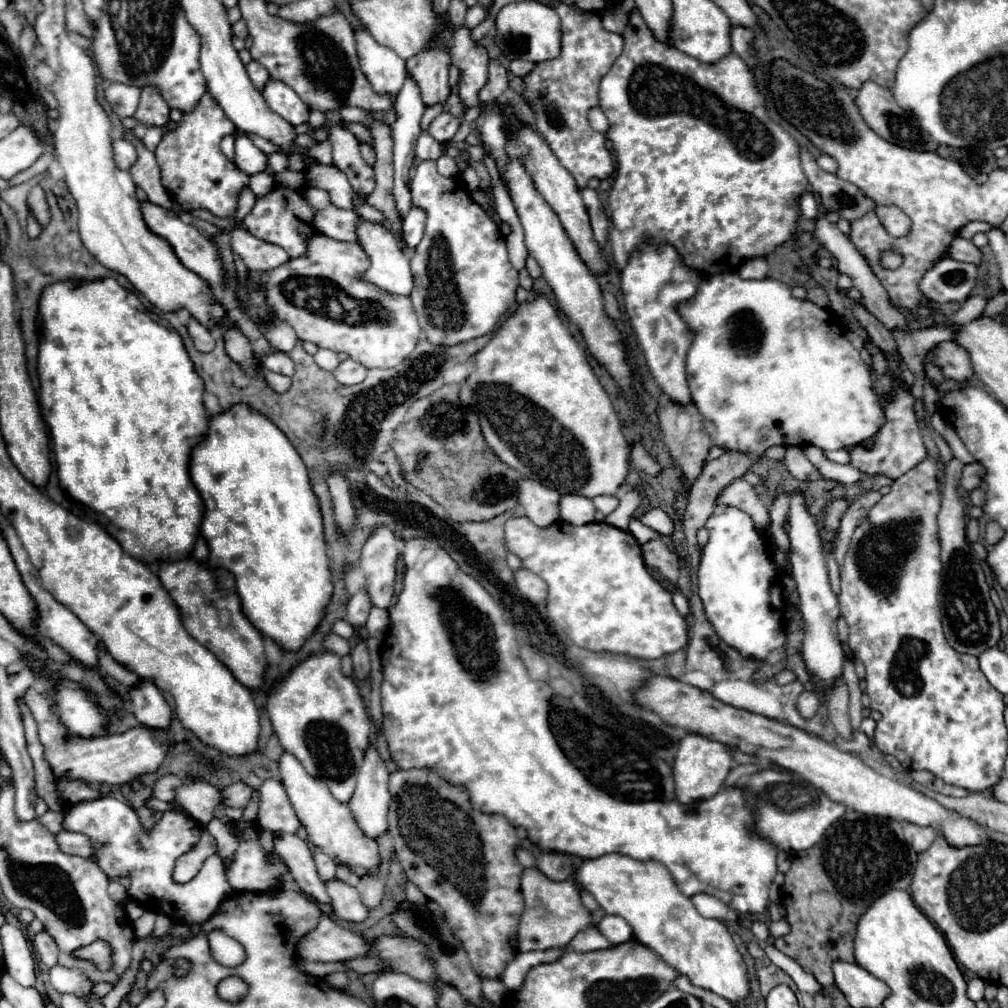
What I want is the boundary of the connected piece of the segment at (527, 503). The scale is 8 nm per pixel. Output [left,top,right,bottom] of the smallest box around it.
[517,478,559,528]

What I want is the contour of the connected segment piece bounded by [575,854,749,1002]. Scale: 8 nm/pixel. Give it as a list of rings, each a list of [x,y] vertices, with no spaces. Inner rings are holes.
[[[605,854],[605,856],[593,858],[593,860],[583,860],[583,864],[575,872],[575,880],[581,884],[581,888],[585,888],[587,892],[591,892],[595,896],[595,900],[607,914],[623,916],[631,924],[633,934],[641,944],[655,950],[667,964],[671,964],[675,970],[679,970],[683,976],[687,976],[695,986],[713,990],[715,994],[729,998],[731,1002],[737,1002],[749,994],[747,966],[745,966],[741,954],[737,952],[727,926],[721,920],[703,918],[695,910],[693,902],[681,894],[673,876],[661,864],[637,862],[623,854]]]

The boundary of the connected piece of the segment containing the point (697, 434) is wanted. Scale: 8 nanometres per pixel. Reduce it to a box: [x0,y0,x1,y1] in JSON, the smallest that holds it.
[657,400,711,488]

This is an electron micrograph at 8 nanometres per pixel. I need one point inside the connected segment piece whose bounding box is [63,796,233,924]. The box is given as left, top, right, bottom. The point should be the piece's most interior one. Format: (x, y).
(124, 848)

